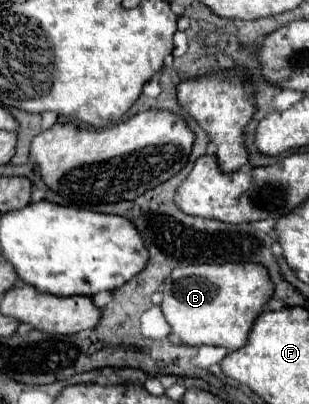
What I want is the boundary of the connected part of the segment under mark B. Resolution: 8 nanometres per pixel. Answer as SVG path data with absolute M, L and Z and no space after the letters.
M259 263L187 265L177 267L163 285L161 311L173 333L187 345L217 345L235 351L245 345L249 327L271 301L275 285Z

